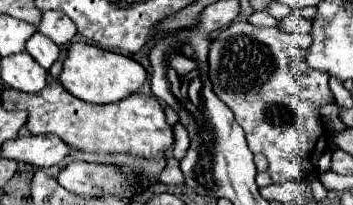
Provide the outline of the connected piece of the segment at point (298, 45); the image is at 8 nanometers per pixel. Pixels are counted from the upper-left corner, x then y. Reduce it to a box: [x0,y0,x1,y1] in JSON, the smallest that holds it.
[208,23,334,183]

